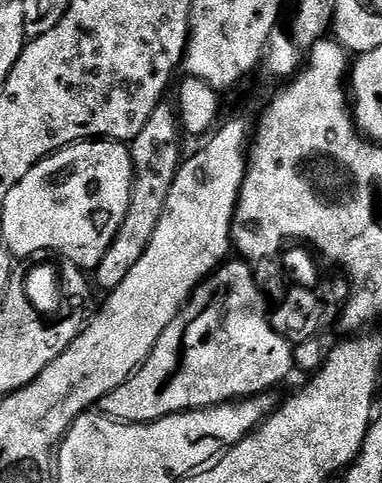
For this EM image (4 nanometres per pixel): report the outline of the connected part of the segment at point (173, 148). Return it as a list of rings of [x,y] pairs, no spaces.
[[[165,101],[158,105],[158,109],[154,109],[154,113],[150,113],[150,121],[146,121],[142,133],[138,133],[138,137],[131,140],[130,150],[132,163],[136,167],[136,182],[132,184],[130,209],[110,249],[106,249],[102,261],[94,265],[94,283],[97,288],[101,287],[101,292],[118,289],[118,285],[126,281],[130,269],[138,265],[142,253],[146,253],[146,245],[150,245],[150,237],[154,237],[154,229],[158,229],[162,209],[166,209],[166,197],[170,197],[170,189],[180,171],[180,139],[182,140],[182,128],[178,122],[177,108],[171,102]]]

